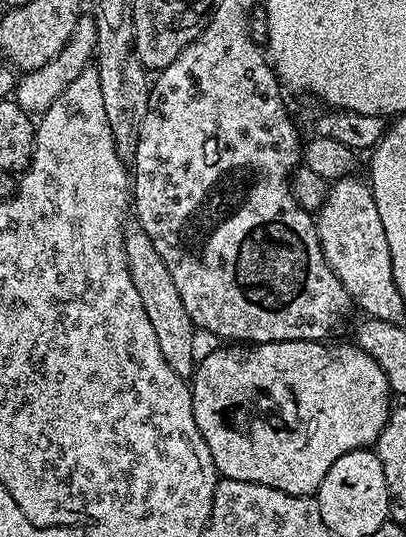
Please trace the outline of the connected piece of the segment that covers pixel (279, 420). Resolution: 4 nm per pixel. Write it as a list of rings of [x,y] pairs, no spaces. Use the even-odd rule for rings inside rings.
[[[236,342],[216,348],[210,358],[197,363],[190,377],[194,422],[198,422],[198,430],[206,438],[206,446],[210,446],[210,458],[214,458],[214,466],[223,479],[270,486],[295,496],[312,496],[322,478],[326,478],[326,470],[342,454],[375,445],[390,411],[386,374],[355,343],[328,343],[332,342]]]

